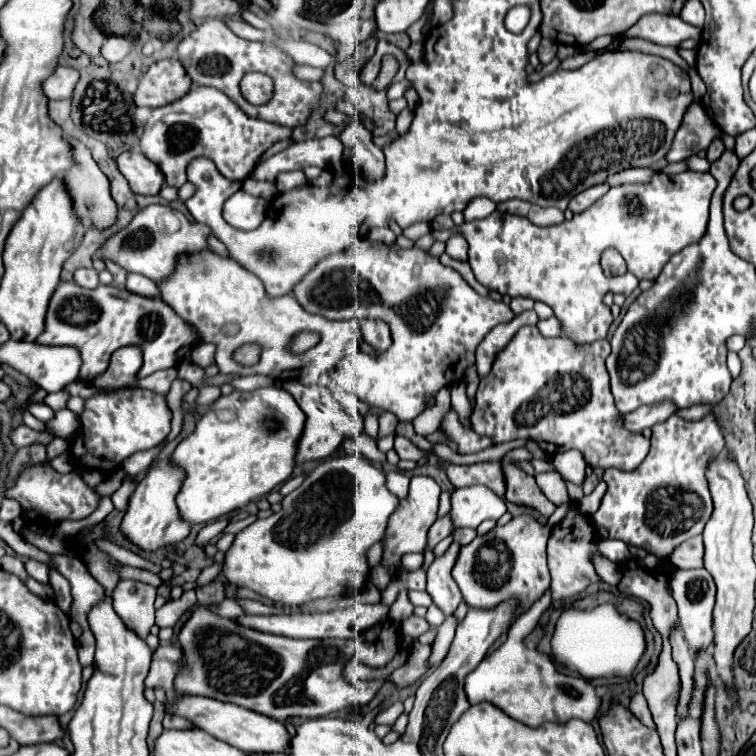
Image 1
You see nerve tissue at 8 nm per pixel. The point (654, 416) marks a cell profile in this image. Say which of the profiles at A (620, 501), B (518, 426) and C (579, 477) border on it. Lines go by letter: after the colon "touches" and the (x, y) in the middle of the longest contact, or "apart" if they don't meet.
A: touches (662, 421)
B: touches (629, 428)
C: apart

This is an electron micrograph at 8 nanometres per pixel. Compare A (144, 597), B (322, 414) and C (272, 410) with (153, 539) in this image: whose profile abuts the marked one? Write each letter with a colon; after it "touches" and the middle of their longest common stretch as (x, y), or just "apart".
A: apart
B: apart
C: touches (179, 490)

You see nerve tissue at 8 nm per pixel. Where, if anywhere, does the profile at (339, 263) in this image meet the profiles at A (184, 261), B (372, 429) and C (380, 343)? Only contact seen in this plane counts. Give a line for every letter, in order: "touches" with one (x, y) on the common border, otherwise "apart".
A: touches (315, 313)
B: touches (377, 408)
C: touches (388, 326)

